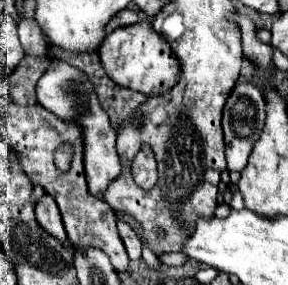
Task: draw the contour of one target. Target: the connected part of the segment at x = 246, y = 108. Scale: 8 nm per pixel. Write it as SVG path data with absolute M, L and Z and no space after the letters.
M239 81L233 87L233 91L225 103L225 109L223 109L223 133L225 133L225 145L227 145L227 169L229 171L243 171L243 167L247 165L247 157L253 149L253 143L261 135L263 121L265 121L263 93L259 91L259 87L255 83Z

